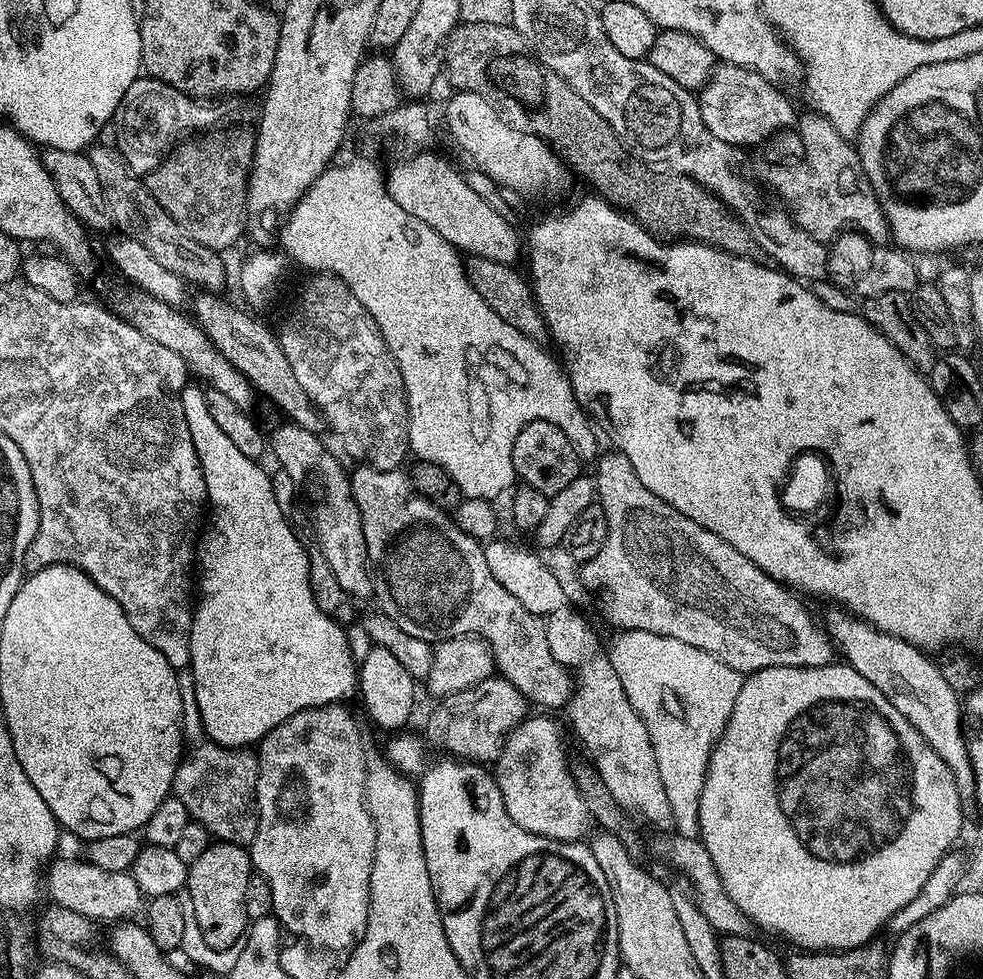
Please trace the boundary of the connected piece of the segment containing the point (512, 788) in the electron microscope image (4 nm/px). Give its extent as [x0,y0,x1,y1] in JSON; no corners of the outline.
[494,714,590,842]

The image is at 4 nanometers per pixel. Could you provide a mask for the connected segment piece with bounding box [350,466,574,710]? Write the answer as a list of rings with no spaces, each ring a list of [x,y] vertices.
[[[367,466],[357,467],[357,472],[351,473],[352,493],[358,502],[358,510],[362,514],[362,534],[366,538],[366,550],[368,551],[368,564],[371,565],[370,572],[374,577],[374,600],[377,600],[379,611],[383,612],[394,622],[398,622],[398,627],[406,630],[406,634],[410,634],[414,638],[422,638],[429,642],[439,642],[449,640],[455,636],[478,636],[481,640],[487,642],[488,647],[492,650],[492,659],[494,668],[504,679],[509,680],[521,694],[526,697],[533,705],[541,704],[541,709],[552,710],[548,708],[563,709],[568,701],[572,698],[572,689],[574,687],[574,676],[567,668],[554,658],[554,654],[550,654],[550,646],[548,645],[548,634],[546,624],[541,617],[536,616],[530,610],[526,610],[526,606],[522,606],[522,602],[518,602],[518,598],[514,598],[514,594],[510,594],[500,583],[494,578],[494,574],[490,574],[490,566],[486,566],[486,554],[484,553],[484,544],[475,540],[474,537],[468,536],[456,524],[455,519],[445,509],[434,506],[426,498],[422,498],[412,488],[412,482],[409,473],[404,470],[391,468],[390,470],[378,470]]]

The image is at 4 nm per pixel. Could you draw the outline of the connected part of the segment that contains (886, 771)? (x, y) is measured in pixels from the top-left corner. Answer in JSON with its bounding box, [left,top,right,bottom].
[698,662,965,954]

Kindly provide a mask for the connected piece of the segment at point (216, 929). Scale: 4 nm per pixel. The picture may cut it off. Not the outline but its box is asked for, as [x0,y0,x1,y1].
[186,842,254,948]

